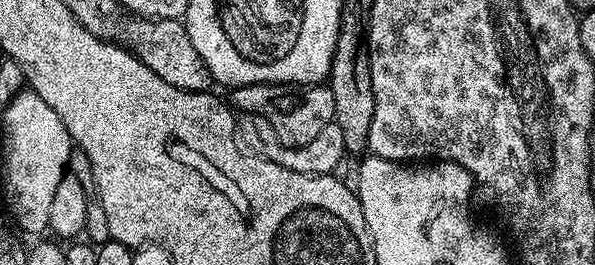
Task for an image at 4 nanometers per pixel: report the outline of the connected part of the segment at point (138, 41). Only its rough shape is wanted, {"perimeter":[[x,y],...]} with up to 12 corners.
{"perimeter":[[126,20],[124,44],[159,79],[204,93],[211,78],[180,20]]}

